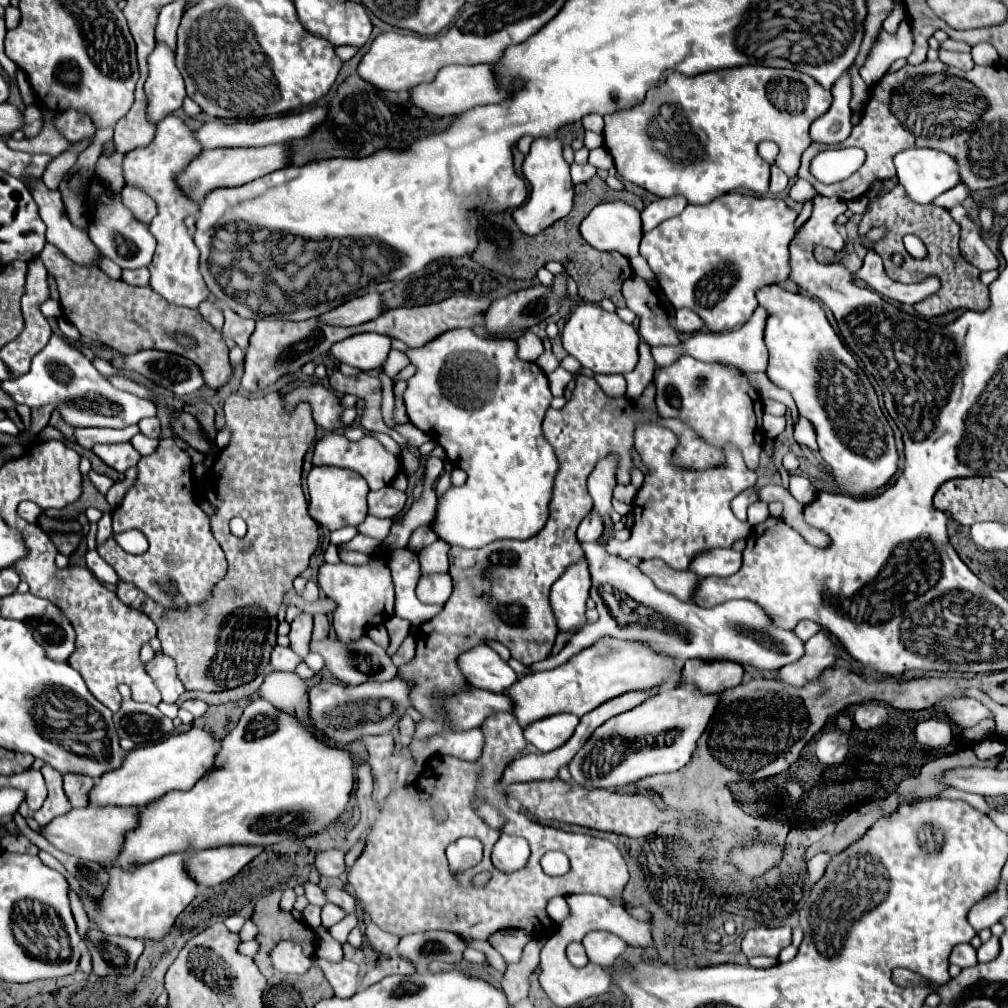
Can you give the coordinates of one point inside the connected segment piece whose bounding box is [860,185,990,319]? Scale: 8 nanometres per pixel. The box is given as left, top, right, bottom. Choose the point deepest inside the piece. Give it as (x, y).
(961, 289)

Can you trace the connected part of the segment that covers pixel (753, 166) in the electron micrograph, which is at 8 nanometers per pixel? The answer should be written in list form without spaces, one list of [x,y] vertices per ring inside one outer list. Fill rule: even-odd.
[[[744,65],[736,69],[720,69],[694,77],[678,71],[666,75],[664,83],[646,93],[644,103],[604,117],[604,149],[614,159],[622,181],[630,181],[658,197],[684,195],[688,203],[710,203],[716,197],[734,189],[748,189],[766,195],[770,165],[758,155],[760,141],[774,141],[780,147],[776,165],[788,175],[796,177],[800,155],[812,143],[808,129],[814,119],[830,109],[832,95],[812,77],[794,69],[770,69],[760,65]]]

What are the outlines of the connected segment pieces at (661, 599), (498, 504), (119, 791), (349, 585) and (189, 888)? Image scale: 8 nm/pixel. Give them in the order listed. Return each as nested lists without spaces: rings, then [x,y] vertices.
[[[600,543],[584,545],[588,559],[588,569],[592,577],[590,597],[596,601],[600,619],[594,625],[586,625],[578,635],[564,645],[564,649],[540,663],[532,665],[532,671],[544,671],[564,665],[574,653],[586,645],[596,643],[604,635],[612,635],[626,641],[650,643],[656,651],[672,655],[676,659],[732,659],[742,665],[754,665],[758,669],[780,669],[788,663],[798,661],[804,655],[804,643],[794,635],[794,631],[776,629],[764,611],[750,601],[728,601],[718,607],[698,607],[694,603],[680,601],[670,593],[664,593],[640,573],[628,561],[610,555]]]
[[[452,329],[436,337],[436,341],[430,341],[424,349],[410,349],[406,353],[410,363],[418,367],[404,391],[410,423],[438,441],[452,465],[468,473],[468,481],[462,487],[452,487],[450,493],[444,493],[444,501],[440,501],[438,507],[436,531],[438,537],[450,545],[476,549],[496,539],[528,539],[546,525],[558,471],[556,453],[542,433],[542,419],[550,407],[552,393],[544,371],[536,363],[518,359],[516,351],[516,341],[490,341],[480,339],[472,329]]]
[[[192,727],[184,733],[170,735],[166,741],[150,747],[132,749],[120,769],[108,771],[92,791],[92,803],[96,805],[150,805],[168,791],[188,791],[192,785],[214,767],[218,743],[212,733]]]
[[[372,557],[366,565],[322,563],[318,571],[318,585],[326,597],[336,603],[332,625],[342,643],[358,641],[370,627],[386,623],[394,615],[394,585],[384,557]]]
[[[190,851],[186,853],[172,853],[150,863],[136,865],[134,869],[120,869],[114,867],[110,871],[108,893],[100,901],[88,901],[88,897],[80,897],[88,917],[96,917],[96,925],[104,929],[104,933],[116,933],[126,937],[140,937],[140,939],[160,939],[168,929],[172,929],[176,917],[188,907],[188,903],[196,897],[198,885],[188,875],[186,861]]]

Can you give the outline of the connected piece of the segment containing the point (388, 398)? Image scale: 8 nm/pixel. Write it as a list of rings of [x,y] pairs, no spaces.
[[[381,372],[379,379],[383,387],[383,398],[382,398],[382,413],[384,413],[384,423],[388,427],[398,427],[400,423],[394,419],[394,393],[392,393],[392,381],[384,373]]]

